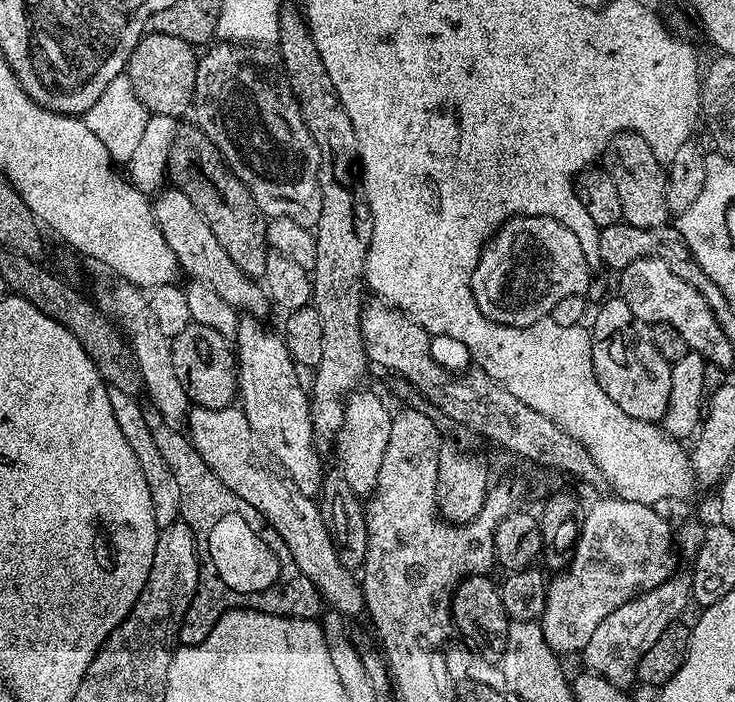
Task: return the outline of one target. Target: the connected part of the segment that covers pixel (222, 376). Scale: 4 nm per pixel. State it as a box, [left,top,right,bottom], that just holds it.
[171,323,238,408]

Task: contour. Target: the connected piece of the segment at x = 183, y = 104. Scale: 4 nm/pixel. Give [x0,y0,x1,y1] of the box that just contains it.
[126,32,197,118]

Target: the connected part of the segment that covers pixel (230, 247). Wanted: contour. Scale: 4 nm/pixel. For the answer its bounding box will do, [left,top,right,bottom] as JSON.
[166,126,269,277]

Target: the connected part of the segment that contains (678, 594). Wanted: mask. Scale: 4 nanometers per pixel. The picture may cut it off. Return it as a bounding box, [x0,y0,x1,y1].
[582,575,690,686]

